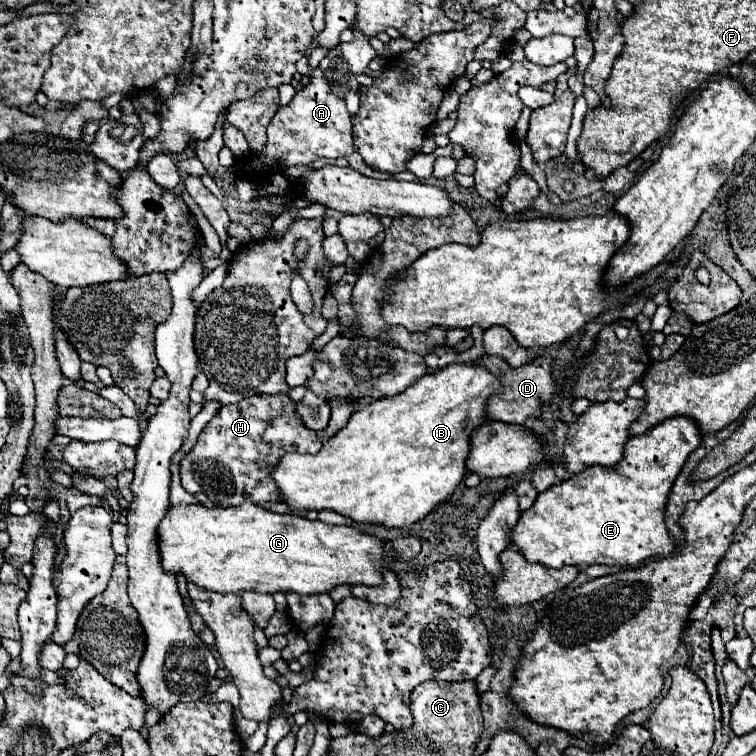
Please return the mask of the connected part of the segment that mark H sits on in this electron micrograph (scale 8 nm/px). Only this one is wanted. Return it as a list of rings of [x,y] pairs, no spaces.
[[[287,394],[253,396],[243,400],[241,404],[223,406],[209,422],[209,426],[203,428],[195,446],[185,454],[185,458],[179,464],[181,484],[189,494],[193,494],[199,500],[199,504],[207,508],[229,508],[239,506],[243,502],[253,502],[259,506],[269,502],[277,504],[283,502],[283,498],[279,498],[279,490],[271,480],[271,470],[275,470],[275,462],[279,462],[279,458],[283,458],[283,454],[287,452],[317,454],[319,448],[321,442],[317,434],[303,426],[303,420],[299,418],[299,414],[295,414],[295,402]]]

